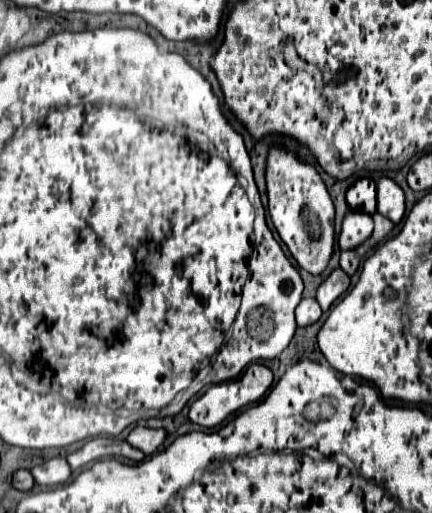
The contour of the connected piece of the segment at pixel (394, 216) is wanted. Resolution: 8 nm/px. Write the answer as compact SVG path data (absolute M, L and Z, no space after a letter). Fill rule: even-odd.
M380 177L376 183L376 191L378 191L378 213L388 217L392 223L398 223L404 217L402 189L390 177Z

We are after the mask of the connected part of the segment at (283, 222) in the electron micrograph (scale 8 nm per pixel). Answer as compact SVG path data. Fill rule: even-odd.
M274 145L270 147L266 159L266 187L268 213L280 239L286 243L288 251L302 269L306 269L312 275L320 275L326 269L334 249L334 209L330 193L316 167L302 161L298 153Z

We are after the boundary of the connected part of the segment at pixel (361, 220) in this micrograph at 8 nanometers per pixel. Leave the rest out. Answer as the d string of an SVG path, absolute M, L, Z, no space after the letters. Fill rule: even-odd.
M348 211L338 235L340 249L354 249L354 245L360 245L366 237L370 237L372 229L374 229L374 223L370 215L360 211Z

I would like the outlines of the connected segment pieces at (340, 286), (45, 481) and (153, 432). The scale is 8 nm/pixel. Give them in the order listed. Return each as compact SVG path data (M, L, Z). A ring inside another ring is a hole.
M334 269L318 287L316 301L324 311L330 309L330 305L350 287L350 277L342 269Z
M54 457L54 459L48 459L40 465L34 465L30 469L30 473L40 487L56 487L56 485L66 483L72 471L66 465L64 457Z
M134 427L128 437L126 443L134 445L136 449L142 449L146 455L152 455L166 439L164 429L148 429L148 427Z

